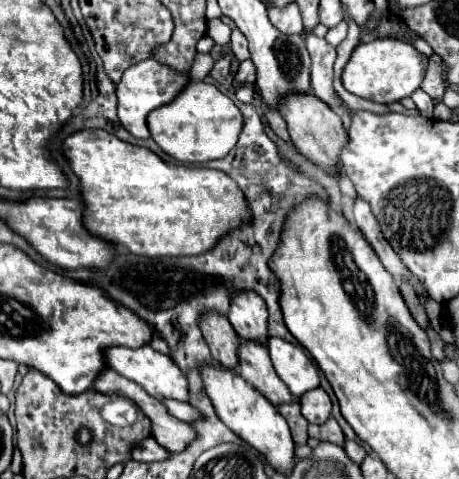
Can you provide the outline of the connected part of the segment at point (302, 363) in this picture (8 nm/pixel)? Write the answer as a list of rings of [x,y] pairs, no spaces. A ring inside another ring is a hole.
[[[270,338],[268,350],[278,376],[294,396],[302,396],[304,392],[320,386],[318,368],[300,346],[294,346],[282,338]]]

